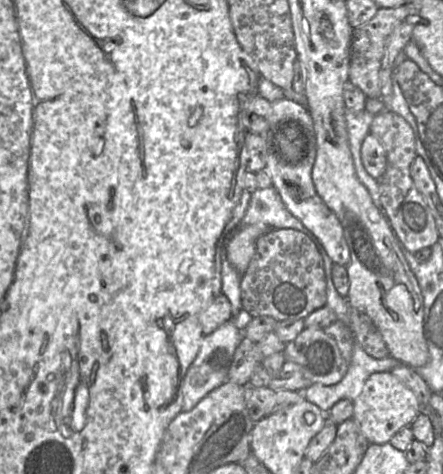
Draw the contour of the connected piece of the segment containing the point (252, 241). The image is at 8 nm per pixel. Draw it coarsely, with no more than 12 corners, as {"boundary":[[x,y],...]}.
{"boundary":[[264,224],[235,229],[226,254],[243,275],[256,241],[270,229]]}

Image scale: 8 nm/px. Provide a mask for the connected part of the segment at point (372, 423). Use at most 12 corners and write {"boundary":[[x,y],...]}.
{"boundary":[[376,372],[353,401],[370,444],[384,444],[421,413],[413,391]]}

